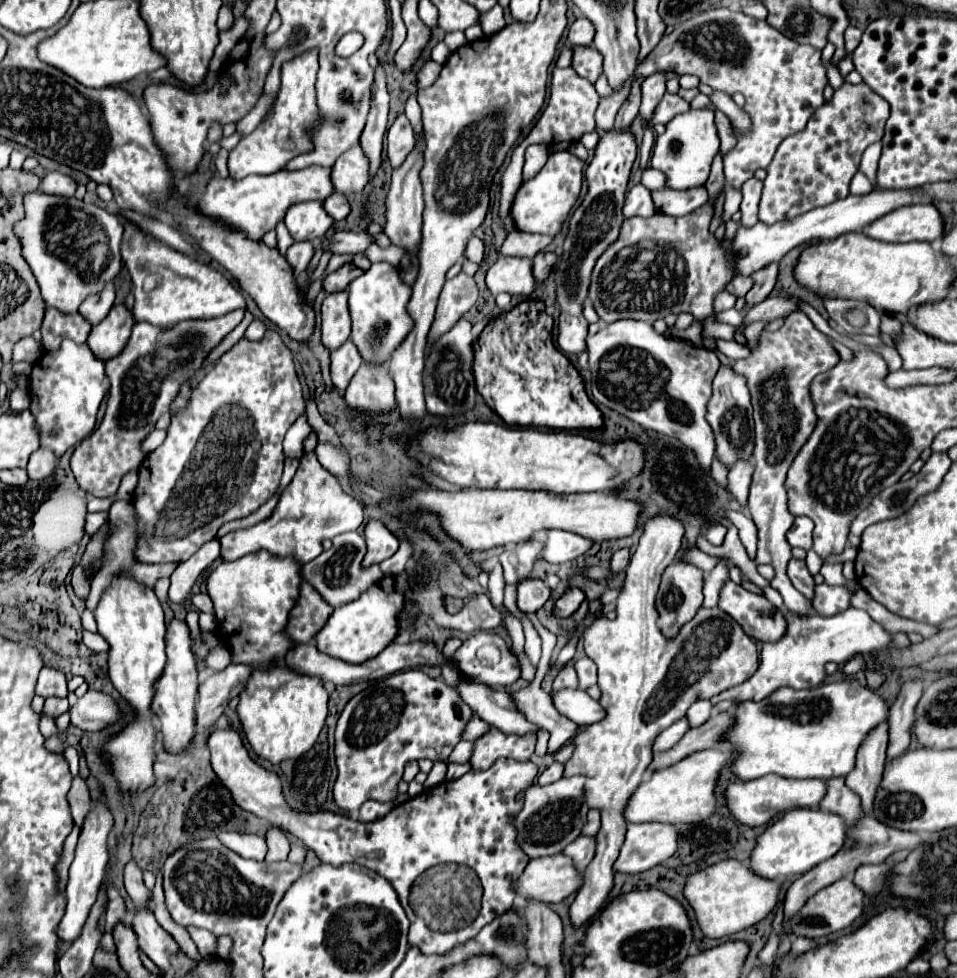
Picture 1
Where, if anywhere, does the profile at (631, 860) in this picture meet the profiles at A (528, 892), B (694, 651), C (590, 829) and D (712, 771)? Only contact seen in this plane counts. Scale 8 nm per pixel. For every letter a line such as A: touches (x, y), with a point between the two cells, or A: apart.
A: apart
B: touches (620, 847)
C: apart
D: touches (654, 821)

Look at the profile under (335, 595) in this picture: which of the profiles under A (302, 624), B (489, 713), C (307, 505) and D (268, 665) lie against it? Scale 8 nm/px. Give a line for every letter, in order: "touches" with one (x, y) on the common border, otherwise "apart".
A: touches (319, 593)
B: apart
C: touches (342, 533)
D: touches (299, 573)

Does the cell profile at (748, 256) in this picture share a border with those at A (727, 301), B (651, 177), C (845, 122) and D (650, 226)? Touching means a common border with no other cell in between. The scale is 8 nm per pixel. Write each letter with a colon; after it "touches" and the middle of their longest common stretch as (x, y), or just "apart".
A: apart
B: apart
C: touches (803, 212)
D: touches (731, 260)

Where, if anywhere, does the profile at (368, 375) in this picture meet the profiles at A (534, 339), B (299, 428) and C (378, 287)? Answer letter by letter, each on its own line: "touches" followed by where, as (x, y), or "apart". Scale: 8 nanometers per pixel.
A: apart
B: apart
C: touches (374, 363)

